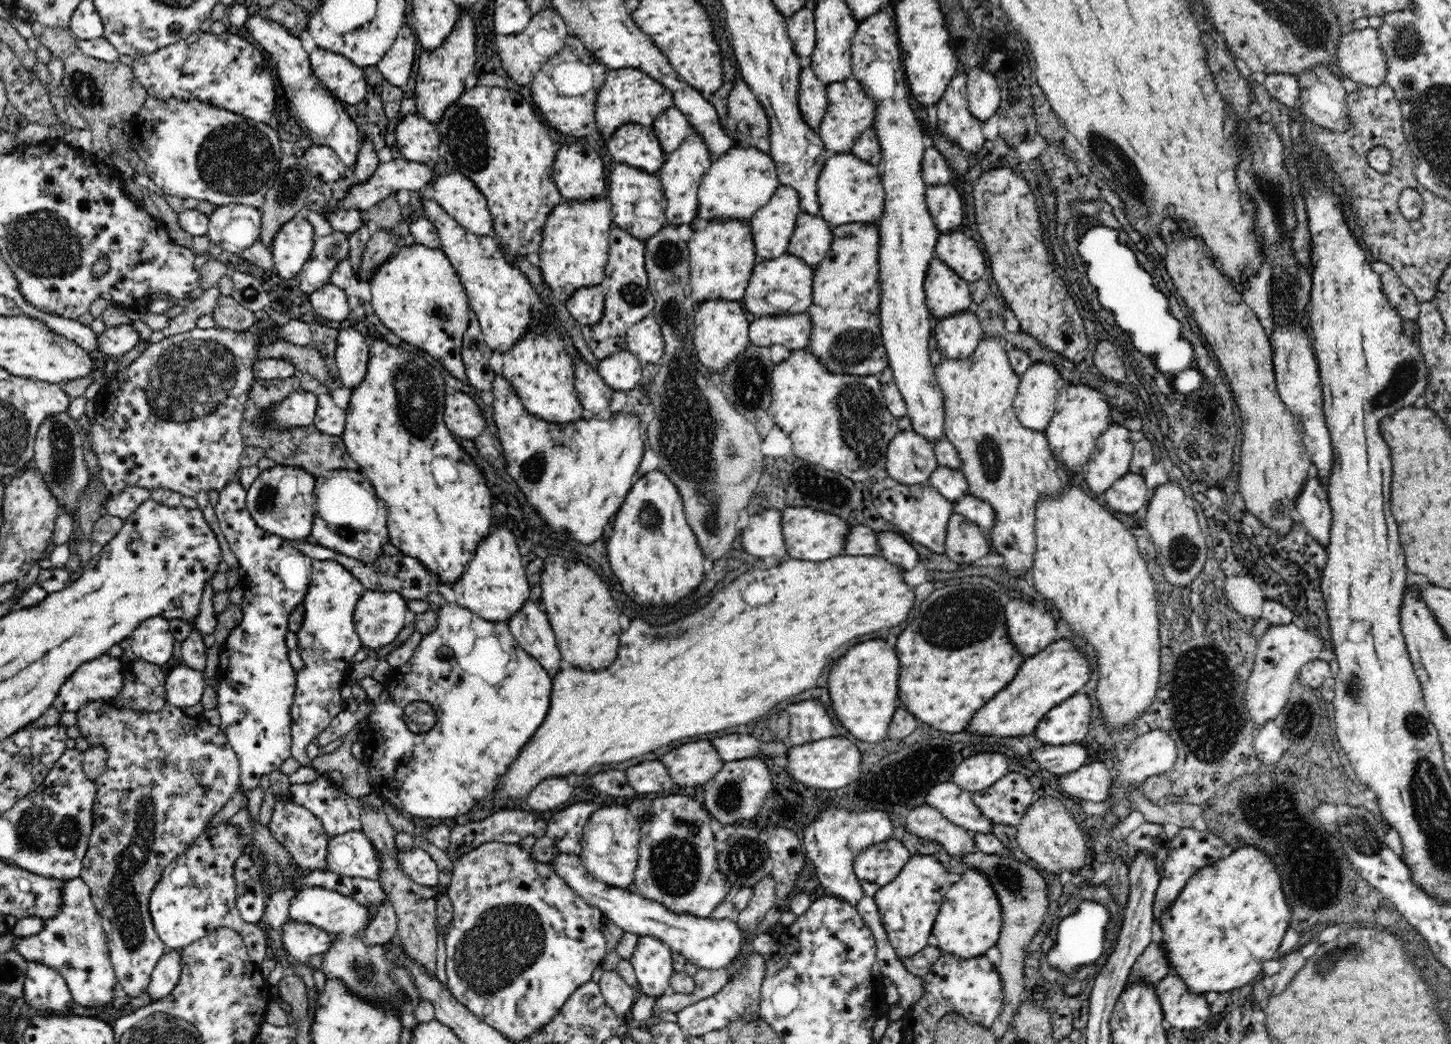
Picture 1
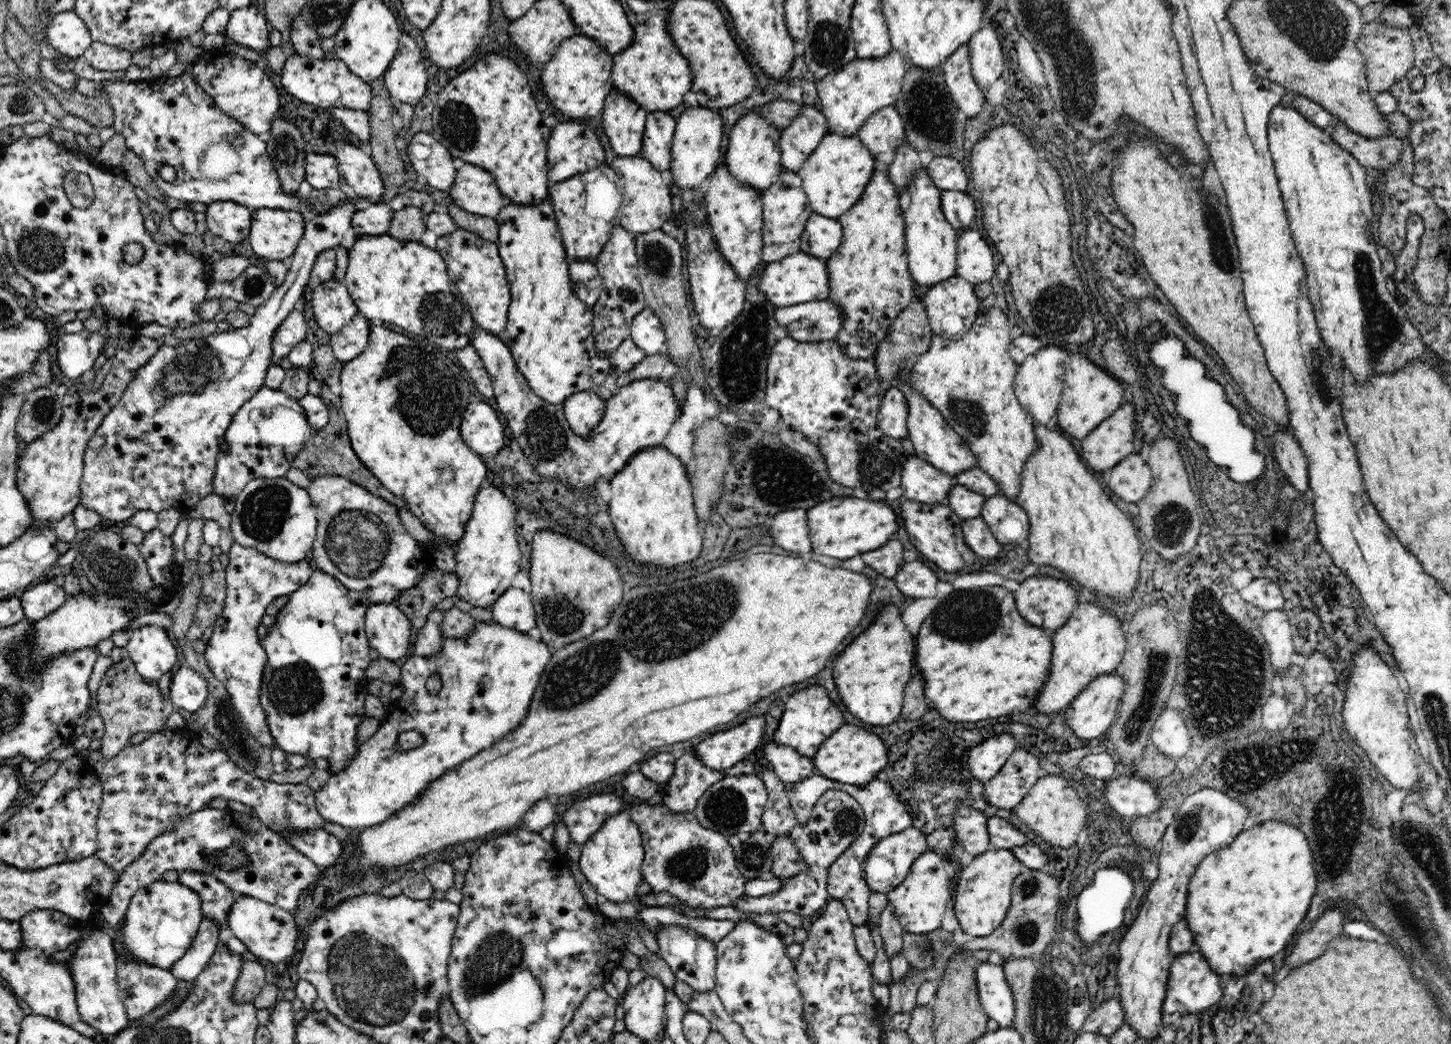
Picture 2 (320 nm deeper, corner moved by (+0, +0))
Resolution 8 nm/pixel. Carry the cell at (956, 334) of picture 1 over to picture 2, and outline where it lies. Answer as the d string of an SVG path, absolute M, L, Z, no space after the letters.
M957 274L936 282L934 286L928 286L928 291L921 301L924 303L931 329L945 340L964 336L980 315L978 308L980 308L981 300L974 293L974 285Z

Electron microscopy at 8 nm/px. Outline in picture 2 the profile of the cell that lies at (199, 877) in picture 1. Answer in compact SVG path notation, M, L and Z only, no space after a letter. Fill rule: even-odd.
M153 882L137 890L130 900L120 938L113 940L113 943L120 941L122 945L120 952L116 952L116 960L118 955L124 955L122 961L146 963L171 972L172 966L190 948L202 918L198 893L178 882ZM126 957L128 960L125 960Z

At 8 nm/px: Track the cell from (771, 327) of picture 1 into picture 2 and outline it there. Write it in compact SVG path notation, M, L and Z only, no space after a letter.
M829 298L826 300L812 301L802 304L796 304L789 307L777 307L774 316L778 325L786 327L788 336L798 339L800 342L818 342L824 340L833 340L836 338L840 327L843 325L844 311L832 302Z

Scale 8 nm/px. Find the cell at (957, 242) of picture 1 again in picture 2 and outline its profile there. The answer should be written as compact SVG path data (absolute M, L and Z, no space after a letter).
M975 227L960 231L956 262L958 276L976 285L996 274L994 254L988 243Z

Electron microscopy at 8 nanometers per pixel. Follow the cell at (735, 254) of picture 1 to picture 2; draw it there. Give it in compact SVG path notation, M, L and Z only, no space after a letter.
M725 161L717 165L711 177L708 196L704 199L708 222L720 253L736 271L740 280L747 281L752 272L757 272L764 264L761 257L764 226L762 192L738 182L728 171Z

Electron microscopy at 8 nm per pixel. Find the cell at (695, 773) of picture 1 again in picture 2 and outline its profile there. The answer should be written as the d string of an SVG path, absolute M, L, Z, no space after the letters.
M748 718L728 731L704 736L695 748L704 766L714 770L726 770L736 762L749 758L754 750L762 744L765 732L764 718Z

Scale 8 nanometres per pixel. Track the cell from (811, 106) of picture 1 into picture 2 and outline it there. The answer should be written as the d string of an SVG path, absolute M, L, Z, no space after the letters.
M805 105L792 124L781 132L780 164L784 171L797 173L828 132L830 128L823 111Z

